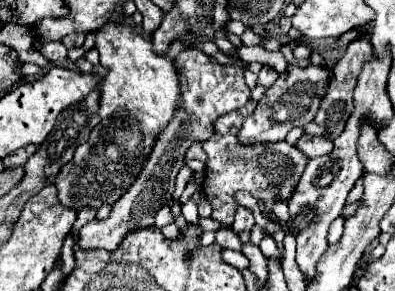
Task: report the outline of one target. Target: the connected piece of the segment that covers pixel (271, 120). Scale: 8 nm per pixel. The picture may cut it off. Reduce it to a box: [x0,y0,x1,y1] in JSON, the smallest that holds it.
[238,65,332,143]

